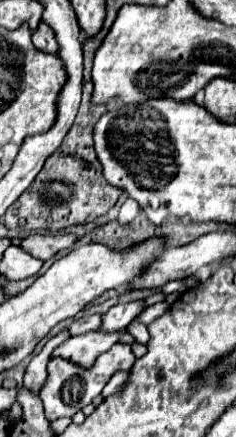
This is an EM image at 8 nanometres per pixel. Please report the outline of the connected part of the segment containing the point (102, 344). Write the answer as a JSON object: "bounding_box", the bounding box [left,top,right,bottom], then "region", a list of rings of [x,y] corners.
{"bounding_box":[51,330,125,368],"region":[[[125,330],[121,332],[113,332],[113,334],[103,334],[103,332],[87,332],[87,334],[81,334],[81,336],[71,336],[69,340],[65,340],[61,346],[57,346],[51,354],[51,358],[59,356],[59,358],[65,358],[81,368],[91,368],[93,362],[97,360],[99,354],[107,352],[117,340],[119,336],[123,334]]]}

